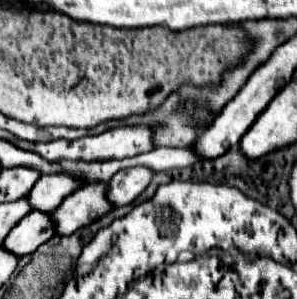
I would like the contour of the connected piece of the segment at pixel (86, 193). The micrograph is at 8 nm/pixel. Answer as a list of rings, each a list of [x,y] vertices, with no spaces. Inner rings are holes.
[[[95,182],[95,186],[83,184],[79,190],[69,194],[53,212],[57,234],[73,234],[75,230],[99,220],[101,216],[115,210],[107,198],[107,184]]]

